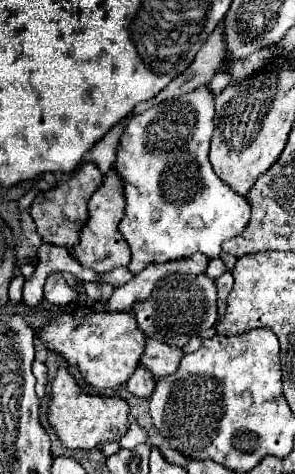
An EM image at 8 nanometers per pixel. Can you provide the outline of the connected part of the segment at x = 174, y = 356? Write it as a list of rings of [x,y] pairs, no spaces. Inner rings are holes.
[[[147,339],[145,351],[141,355],[141,363],[153,373],[157,379],[159,375],[171,375],[177,371],[183,351],[179,347],[171,347],[167,343],[159,343],[155,339]]]

